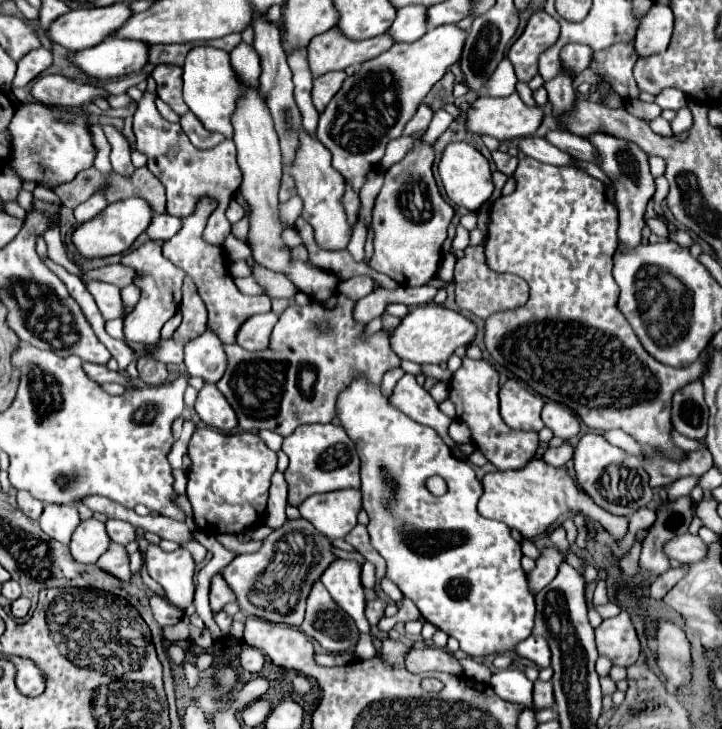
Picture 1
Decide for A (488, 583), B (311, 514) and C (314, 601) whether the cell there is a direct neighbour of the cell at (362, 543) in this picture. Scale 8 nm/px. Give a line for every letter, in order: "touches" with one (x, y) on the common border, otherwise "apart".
A: touches (377, 550)
B: touches (351, 530)
C: apart

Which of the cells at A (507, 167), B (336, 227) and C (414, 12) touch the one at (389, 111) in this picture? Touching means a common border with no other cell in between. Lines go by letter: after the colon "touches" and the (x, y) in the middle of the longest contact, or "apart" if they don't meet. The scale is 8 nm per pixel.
A: apart
B: touches (331, 159)
C: touches (415, 40)

